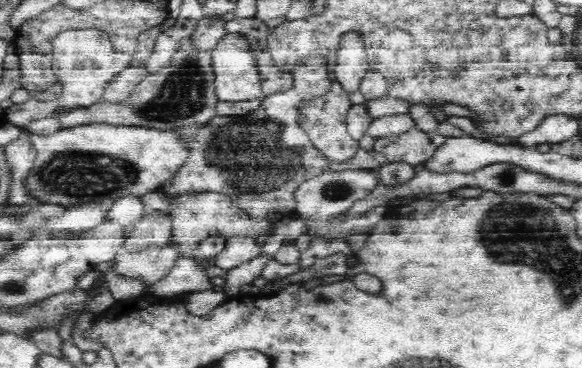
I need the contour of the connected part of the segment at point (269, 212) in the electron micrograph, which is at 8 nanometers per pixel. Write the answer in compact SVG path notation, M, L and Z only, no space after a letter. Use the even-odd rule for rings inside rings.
M307 58L302 67L294 71L292 89L265 95L261 99L262 105L256 111L238 117L217 116L204 125L202 129L185 133L184 136L186 136L186 140L190 144L190 154L180 171L176 173L172 180L163 185L165 188L170 187L167 192L179 194L185 191L204 190L226 194L250 216L277 225L286 221L288 215L294 211L296 207L294 192L303 181L330 170L370 170L373 167L386 164L387 159L381 153L373 149L368 151L368 149L362 149L362 147L359 147L352 157L343 160L330 158L318 146L314 146L312 140L298 127L298 112L295 107L301 102L301 99L316 94L322 95L333 86L323 63L324 61L320 60L320 58Z

